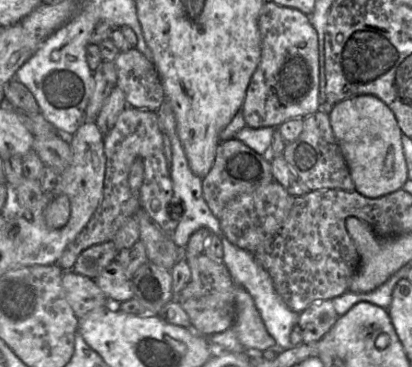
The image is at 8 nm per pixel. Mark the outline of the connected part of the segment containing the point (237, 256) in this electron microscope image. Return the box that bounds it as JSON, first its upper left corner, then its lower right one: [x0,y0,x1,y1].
[222,236,298,349]

